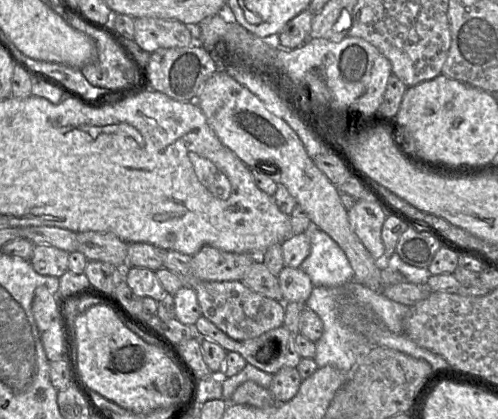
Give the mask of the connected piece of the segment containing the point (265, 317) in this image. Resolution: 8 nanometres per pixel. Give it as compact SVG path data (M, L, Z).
M174 250L166 251L163 267L174 272L186 287L195 290L202 316L211 321L230 338L245 341L283 326L285 303L268 298L250 289L243 281L203 281L192 272L192 256Z

